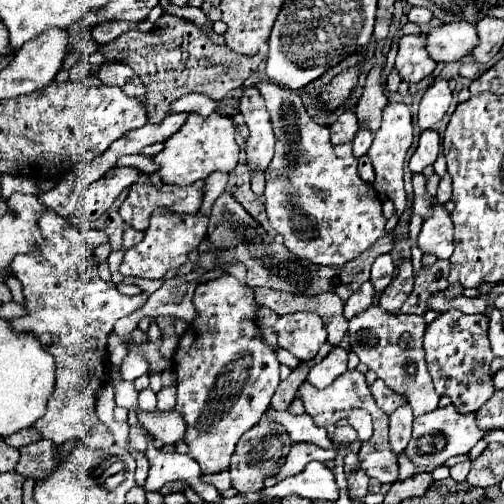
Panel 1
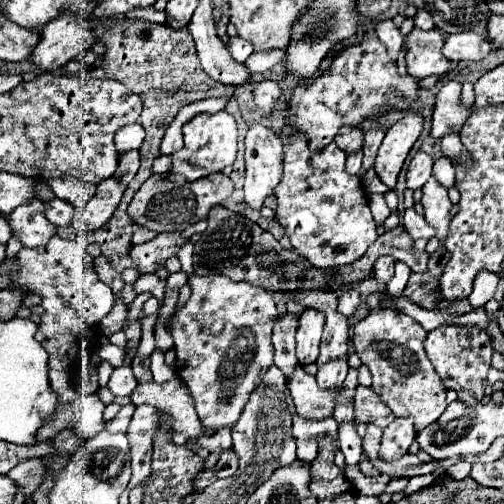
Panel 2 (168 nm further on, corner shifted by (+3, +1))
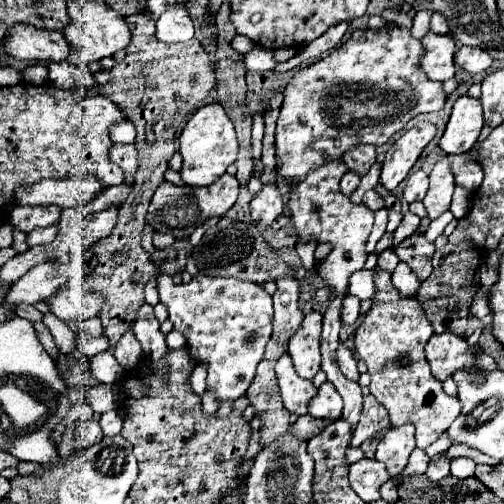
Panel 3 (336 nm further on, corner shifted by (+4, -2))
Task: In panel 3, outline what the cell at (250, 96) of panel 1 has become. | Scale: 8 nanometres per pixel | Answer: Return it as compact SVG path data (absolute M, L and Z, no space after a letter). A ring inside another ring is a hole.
M262 184L260 192L250 200L252 220L262 226L270 226L276 220L276 216L282 214L282 210L284 204L276 184Z

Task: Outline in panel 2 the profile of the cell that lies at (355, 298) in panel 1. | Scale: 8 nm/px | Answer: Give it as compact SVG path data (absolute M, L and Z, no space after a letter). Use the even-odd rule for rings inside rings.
M355 289L343 291L343 293L339 293L339 307L337 307L337 309L339 309L341 315L351 317L351 315L355 313L355 309L359 307L359 303L361 303L359 291L355 291Z

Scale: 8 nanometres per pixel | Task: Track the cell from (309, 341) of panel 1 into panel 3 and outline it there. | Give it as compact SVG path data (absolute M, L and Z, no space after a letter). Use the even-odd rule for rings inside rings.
M310 312L300 330L290 338L290 358L294 362L296 372L302 378L312 380L320 370L320 330L322 330L322 314Z

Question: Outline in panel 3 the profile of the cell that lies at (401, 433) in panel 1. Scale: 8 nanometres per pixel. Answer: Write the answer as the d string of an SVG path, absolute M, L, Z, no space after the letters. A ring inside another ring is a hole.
M412 424L390 428L378 444L376 460L386 466L390 476L396 476L408 464L408 456L414 448L416 448L416 442L414 442Z

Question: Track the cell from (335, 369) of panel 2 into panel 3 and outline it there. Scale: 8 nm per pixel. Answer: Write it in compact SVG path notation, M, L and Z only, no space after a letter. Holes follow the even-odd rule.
M326 380L320 390L318 390L318 396L312 398L310 402L310 416L314 418L324 418L328 422L334 422L340 418L342 414L342 398L340 394L336 392L334 384L330 380Z

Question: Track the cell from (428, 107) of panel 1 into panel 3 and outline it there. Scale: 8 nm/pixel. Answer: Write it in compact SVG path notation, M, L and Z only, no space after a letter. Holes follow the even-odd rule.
M460 96L454 102L450 120L440 138L440 148L446 154L468 152L478 142L482 124L484 124L484 118L482 118L480 100L472 96Z

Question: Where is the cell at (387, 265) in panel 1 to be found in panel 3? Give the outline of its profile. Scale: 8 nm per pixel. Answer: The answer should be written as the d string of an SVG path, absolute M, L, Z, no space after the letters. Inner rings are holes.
M392 248L384 250L384 252L378 256L378 268L388 270L388 272L394 272L394 268L396 268L398 262L400 262L400 260L398 260L398 256L392 252Z

